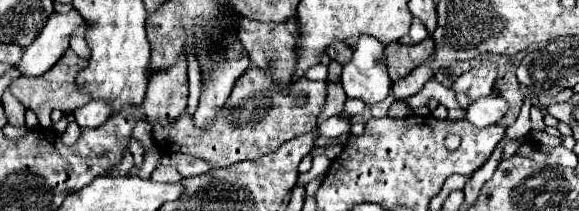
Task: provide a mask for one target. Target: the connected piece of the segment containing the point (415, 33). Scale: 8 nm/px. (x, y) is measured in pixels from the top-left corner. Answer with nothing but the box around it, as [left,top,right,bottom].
[399,19,427,45]

